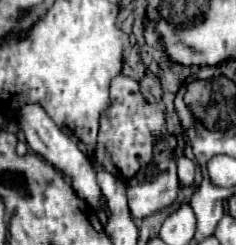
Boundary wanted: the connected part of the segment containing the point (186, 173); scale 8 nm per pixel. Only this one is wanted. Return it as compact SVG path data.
M180 156L178 158L178 178L184 186L192 186L194 184L194 172L196 172L196 166L190 158L186 156Z

